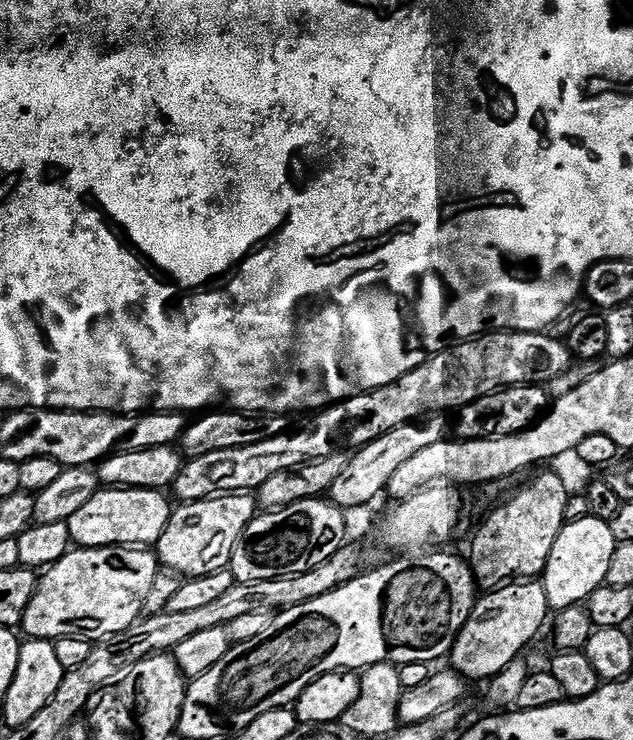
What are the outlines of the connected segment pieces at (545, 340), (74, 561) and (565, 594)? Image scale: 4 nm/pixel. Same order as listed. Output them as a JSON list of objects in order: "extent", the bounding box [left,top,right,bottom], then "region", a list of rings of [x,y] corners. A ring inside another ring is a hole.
[{"extent":[171,330,574,502],"region":[[[493,330],[491,332],[485,332],[482,336],[473,336],[471,340],[462,340],[453,343],[447,348],[443,348],[441,352],[436,352],[433,356],[428,357],[426,362],[422,362],[414,370],[410,370],[406,374],[402,374],[402,378],[398,378],[394,382],[390,382],[390,386],[382,386],[378,390],[370,390],[369,392],[363,392],[357,396],[351,396],[348,400],[341,400],[339,404],[330,404],[327,408],[317,411],[309,424],[304,424],[300,429],[289,430],[284,432],[278,438],[266,438],[262,442],[254,442],[254,446],[238,446],[234,450],[214,450],[214,454],[202,454],[202,458],[194,458],[188,460],[180,469],[175,481],[171,485],[171,491],[176,491],[177,501],[187,502],[190,500],[204,500],[207,496],[219,496],[221,494],[248,494],[253,490],[262,486],[262,482],[266,482],[266,478],[270,478],[273,474],[282,474],[286,470],[291,468],[301,468],[304,464],[309,464],[312,460],[318,458],[326,458],[330,454],[335,452],[343,452],[345,450],[355,450],[357,448],[365,448],[370,442],[374,442],[374,438],[382,438],[382,434],[386,434],[390,430],[394,430],[398,426],[406,426],[412,424],[415,420],[423,420],[425,417],[434,416],[437,414],[452,414],[461,408],[465,408],[470,402],[474,402],[478,398],[482,398],[486,394],[491,392],[497,392],[500,388],[513,388],[519,384],[538,384],[541,386],[547,385],[550,380],[558,378],[560,374],[572,367],[574,364],[574,357],[570,349],[568,349],[567,343],[563,339],[557,338],[555,335],[545,334],[544,332],[509,332],[507,330]]]},{"extent":[23,546,158,642],"region":[[[144,546],[70,550],[39,577],[36,592],[26,606],[23,635],[53,642],[63,636],[76,636],[95,642],[118,634],[141,619],[146,594],[150,594],[156,575],[158,557]]]},{"extent":[542,514,616,609],"region":[[[585,514],[575,520],[569,519],[550,550],[550,558],[542,573],[542,583],[546,590],[549,609],[575,608],[583,605],[594,590],[605,587],[604,579],[614,558],[616,539],[611,523]]]}]

